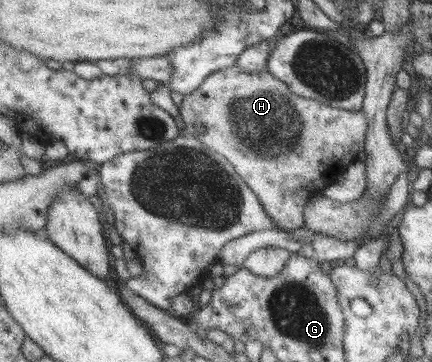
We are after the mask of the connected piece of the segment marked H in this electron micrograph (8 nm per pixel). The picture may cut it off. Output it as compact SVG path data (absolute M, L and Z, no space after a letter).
M235 64L209 74L194 90L190 91L190 94L185 94L179 105L179 116L184 123L182 133L192 135L206 148L210 148L223 156L233 166L235 173L242 179L242 182L254 192L258 202L262 205L264 214L274 222L275 228L286 232L294 231L304 224L303 209L307 199L322 192L328 184L336 182L345 172L345 168L361 157L368 128L362 110L340 110L333 106L326 106L314 100L299 97L297 94L292 94L281 80L274 78L265 68L258 72L242 72Z

